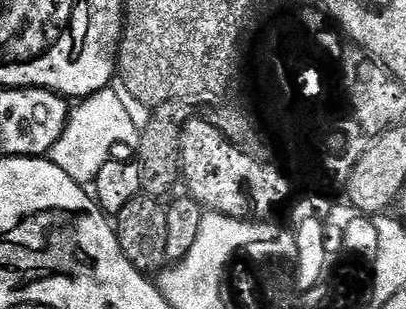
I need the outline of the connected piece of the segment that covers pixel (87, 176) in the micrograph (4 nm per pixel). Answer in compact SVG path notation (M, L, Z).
M109 86L83 99L77 105L79 107L69 113L66 129L49 151L49 159L55 166L80 185L86 186L95 181L99 169L108 162L116 144L128 144L134 150L140 142L141 129L132 120L124 104L125 99L122 96L121 99L114 90Z

